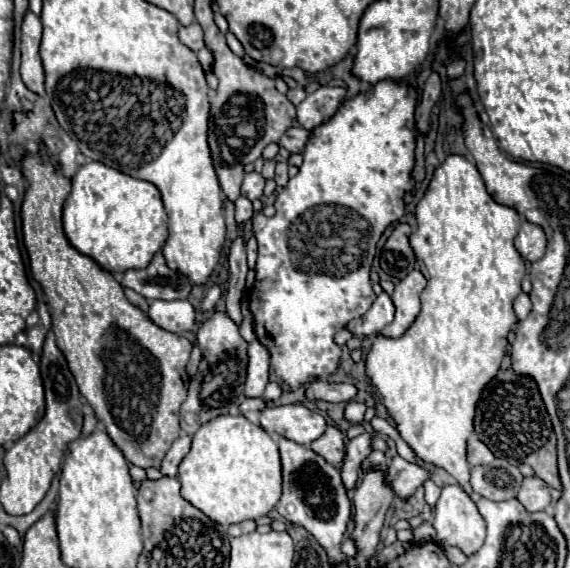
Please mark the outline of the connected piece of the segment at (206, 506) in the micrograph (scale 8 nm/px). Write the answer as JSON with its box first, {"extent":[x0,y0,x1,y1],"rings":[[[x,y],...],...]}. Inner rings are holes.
{"extent":[179,415,281,527],"rings":[[[219,415],[197,429],[191,451],[179,465],[181,495],[215,523],[229,527],[267,515],[281,495],[281,461],[277,443],[243,415]]]}

